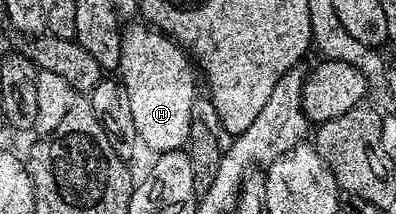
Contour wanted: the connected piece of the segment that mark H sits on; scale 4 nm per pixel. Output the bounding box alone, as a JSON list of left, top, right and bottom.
[118,25,198,154]

